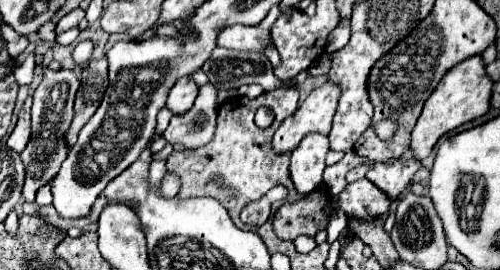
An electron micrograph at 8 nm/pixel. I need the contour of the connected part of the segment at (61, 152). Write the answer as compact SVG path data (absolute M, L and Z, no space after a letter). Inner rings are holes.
M44 69L44 79L32 95L32 137L30 137L30 143L26 145L26 149L20 153L20 159L26 167L26 179L24 179L24 187L22 187L22 195L26 201L34 201L36 191L42 185L52 183L52 179L58 175L62 161L68 155L66 131L74 117L72 107L74 107L74 95L76 95L78 87L80 87L80 81L72 71Z

